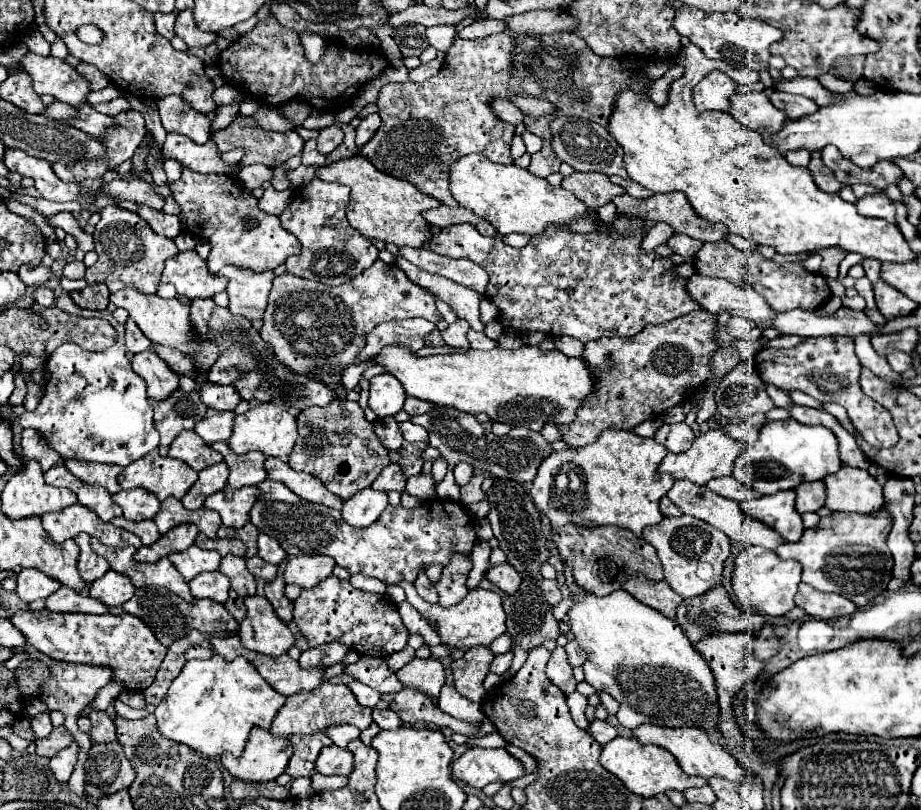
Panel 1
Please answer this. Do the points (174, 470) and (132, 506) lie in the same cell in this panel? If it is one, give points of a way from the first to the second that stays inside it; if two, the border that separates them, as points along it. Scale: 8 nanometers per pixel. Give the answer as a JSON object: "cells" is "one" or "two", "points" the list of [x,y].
{"cells":"two","points":[[122,489],[145,488],[148,489],[151,493],[154,493],[154,496],[157,496],[158,500],[162,502]]}

